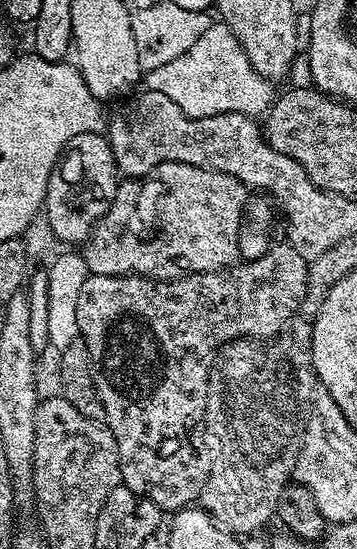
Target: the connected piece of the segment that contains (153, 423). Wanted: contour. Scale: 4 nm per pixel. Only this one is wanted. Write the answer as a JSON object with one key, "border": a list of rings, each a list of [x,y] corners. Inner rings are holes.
{"border":[[[288,244],[281,245],[271,245],[268,251],[260,255],[259,258],[250,261],[242,260],[229,269],[206,273],[183,273],[178,276],[182,278],[174,276],[169,281],[159,281],[153,277],[139,276],[133,272],[120,276],[91,274],[84,280],[84,284],[80,288],[80,296],[76,300],[76,324],[80,337],[88,344],[88,352],[92,352],[92,372],[94,373],[96,392],[104,404],[105,425],[113,432],[118,445],[122,485],[148,500],[152,500],[152,504],[156,504],[158,509],[163,512],[185,510],[191,504],[197,503],[201,499],[202,489],[210,475],[212,462],[208,457],[208,438],[204,433],[204,423],[206,421],[206,393],[210,387],[210,368],[218,351],[230,342],[235,342],[237,338],[251,340],[277,338],[278,334],[286,329],[291,319],[299,312],[299,307],[306,295],[306,286],[309,284],[308,260],[304,256],[300,256],[300,252],[296,252],[296,248],[292,248]]]}

